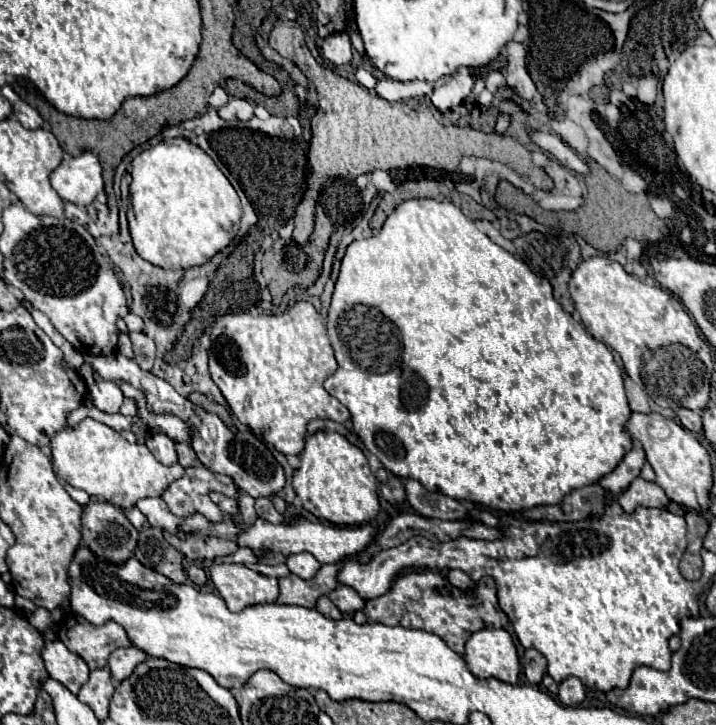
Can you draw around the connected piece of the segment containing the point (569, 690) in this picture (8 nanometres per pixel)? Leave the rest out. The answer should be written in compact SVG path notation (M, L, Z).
M568 677L560 683L560 689L558 689L558 699L564 703L564 705L578 705L584 701L584 687L580 683L580 679L576 677Z

